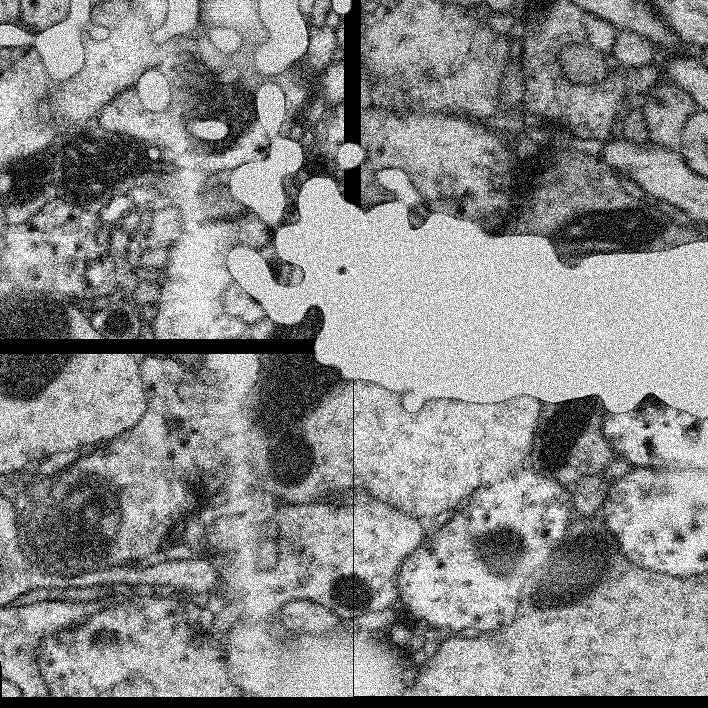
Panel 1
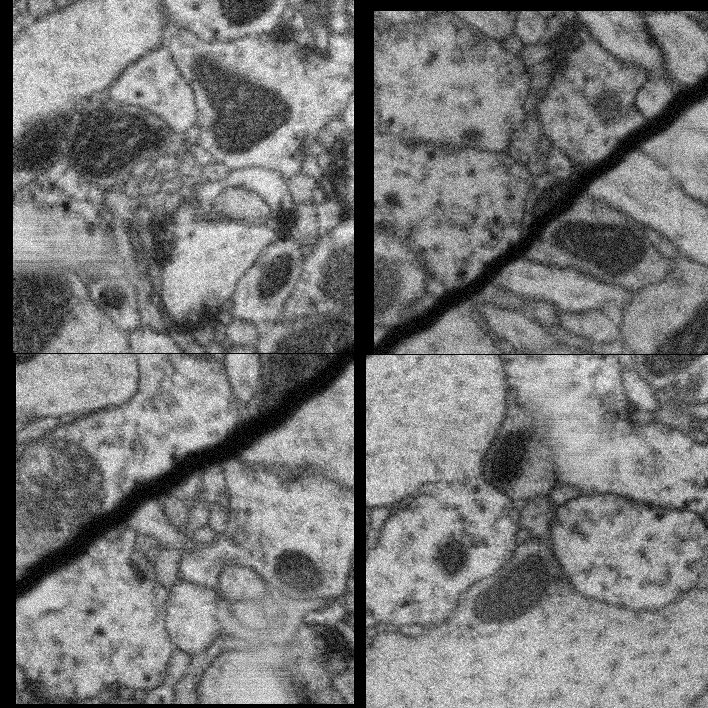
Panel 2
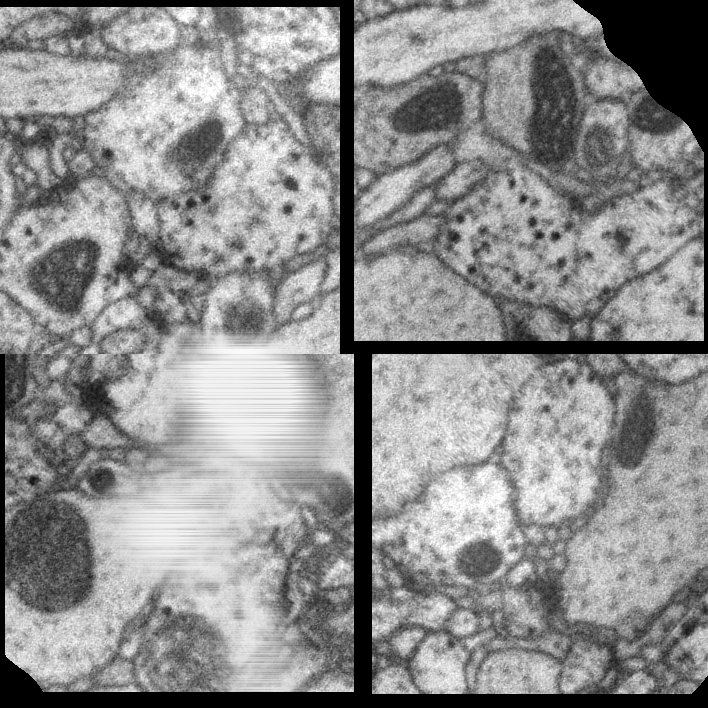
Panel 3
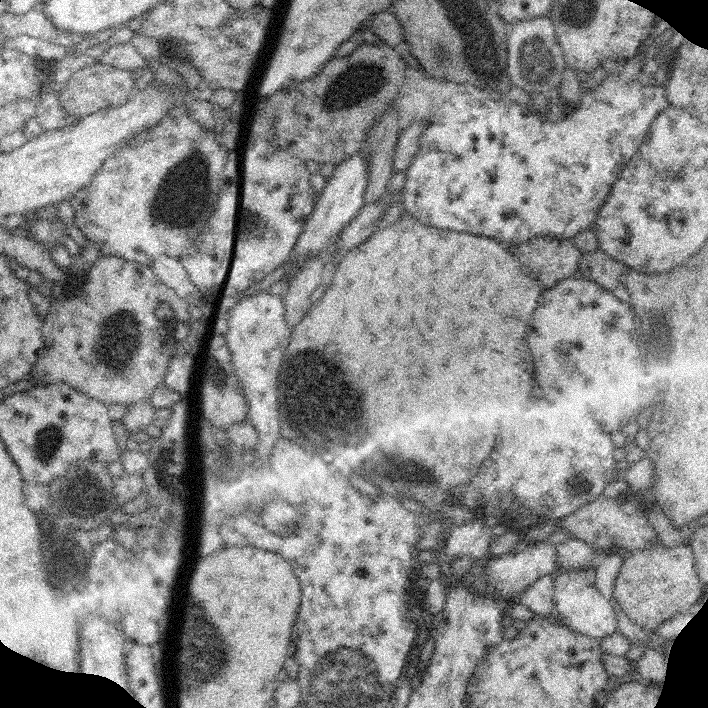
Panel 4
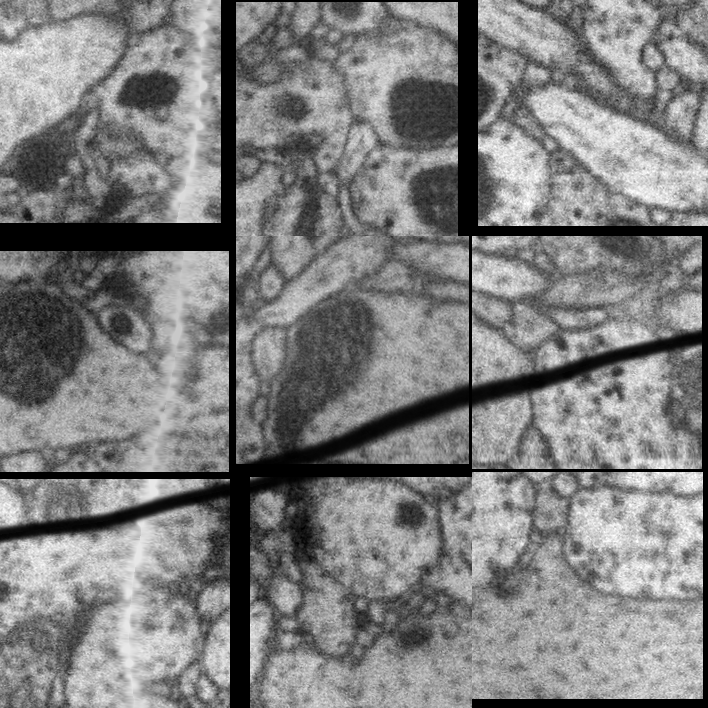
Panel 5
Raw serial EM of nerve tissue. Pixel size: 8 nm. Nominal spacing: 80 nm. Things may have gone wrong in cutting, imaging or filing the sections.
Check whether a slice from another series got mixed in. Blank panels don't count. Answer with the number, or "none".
none

